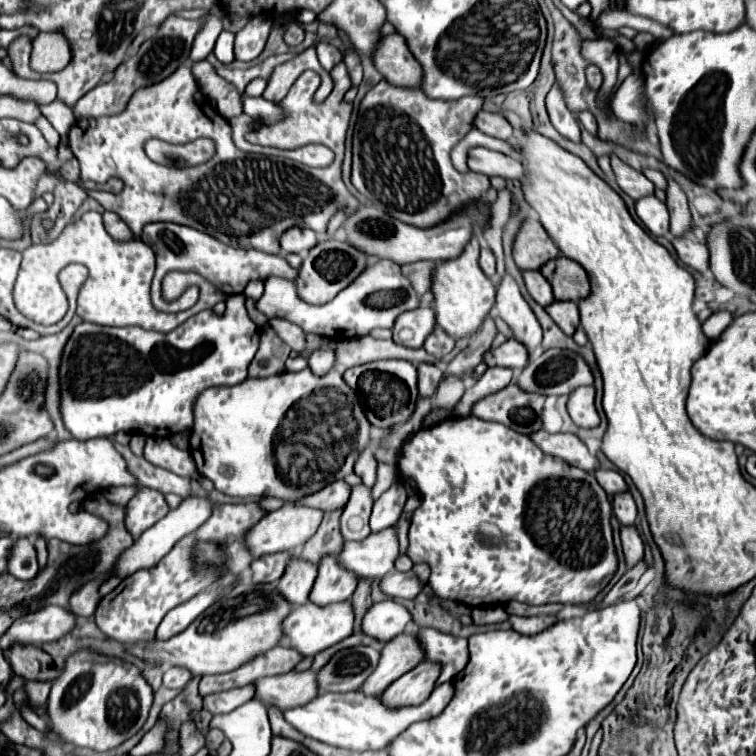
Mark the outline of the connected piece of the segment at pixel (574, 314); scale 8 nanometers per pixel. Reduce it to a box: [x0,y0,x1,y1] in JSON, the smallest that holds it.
[546,302,580,336]

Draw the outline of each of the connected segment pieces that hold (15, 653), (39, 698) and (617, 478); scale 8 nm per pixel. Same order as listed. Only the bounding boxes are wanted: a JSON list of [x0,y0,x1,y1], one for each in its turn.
[[8,648,60,682],[24,682,50,708],[594,468,628,496]]

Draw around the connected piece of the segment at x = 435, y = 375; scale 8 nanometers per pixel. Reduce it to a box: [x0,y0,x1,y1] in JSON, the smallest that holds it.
[418,364,442,398]

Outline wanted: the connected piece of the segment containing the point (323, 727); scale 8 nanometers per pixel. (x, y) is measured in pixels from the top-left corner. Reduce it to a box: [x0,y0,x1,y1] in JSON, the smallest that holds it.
[282,682,452,750]

